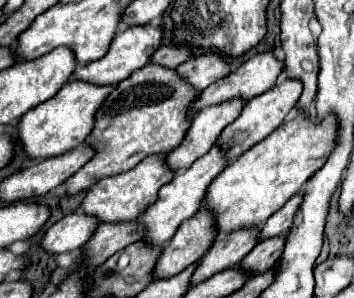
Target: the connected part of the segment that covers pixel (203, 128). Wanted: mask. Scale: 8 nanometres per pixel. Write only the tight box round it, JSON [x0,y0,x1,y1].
[166,99,244,173]

